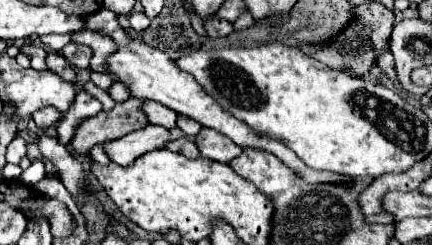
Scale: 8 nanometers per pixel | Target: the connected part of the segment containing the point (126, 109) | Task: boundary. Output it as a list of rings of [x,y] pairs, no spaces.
[[[132,97],[124,103],[116,103],[116,107],[110,113],[100,111],[96,117],[86,119],[78,127],[72,139],[72,147],[78,153],[88,153],[98,143],[120,139],[146,125],[150,125],[150,121],[142,111],[142,99]]]

